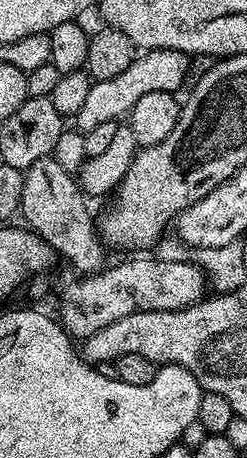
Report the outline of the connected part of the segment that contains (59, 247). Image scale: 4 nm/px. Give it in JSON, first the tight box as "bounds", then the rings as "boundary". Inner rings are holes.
{"bounds":[20,157,107,276],"boundary":[[[47,157],[25,168],[22,180],[24,189],[20,215],[26,218],[25,226],[40,236],[54,250],[55,256],[62,258],[63,255],[83,276],[102,271],[107,262],[107,248],[103,236],[94,232],[94,219],[86,204],[88,199],[77,178],[56,165],[54,158]]]}

